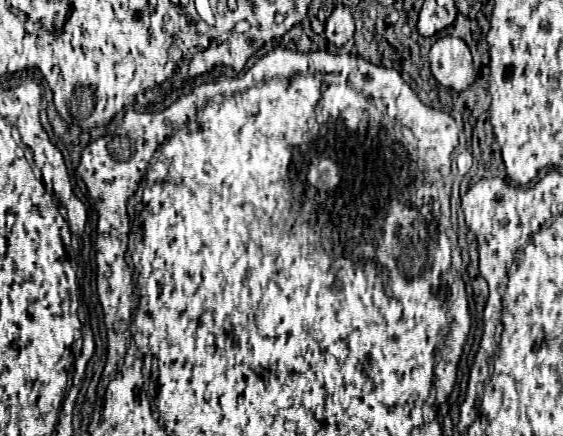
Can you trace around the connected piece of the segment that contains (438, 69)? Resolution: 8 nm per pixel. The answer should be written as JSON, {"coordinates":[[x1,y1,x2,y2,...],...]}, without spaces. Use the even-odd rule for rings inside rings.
{"coordinates":[[443,36,429,52,431,72,435,80,453,90,465,90,475,80,475,70,471,62,471,52,461,38]]}

